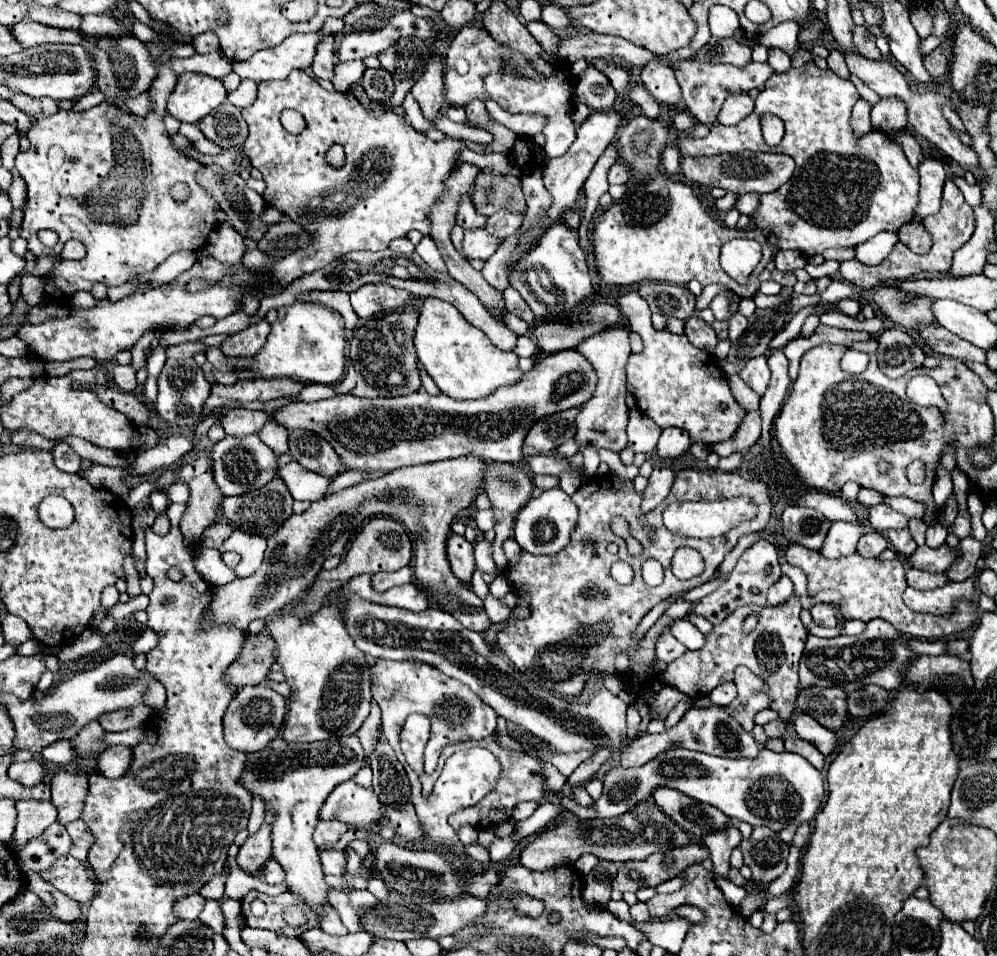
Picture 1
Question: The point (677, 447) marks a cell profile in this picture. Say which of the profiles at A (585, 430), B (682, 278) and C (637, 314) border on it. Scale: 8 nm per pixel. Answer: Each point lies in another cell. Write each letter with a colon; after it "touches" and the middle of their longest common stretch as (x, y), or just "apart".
A: apart
B: apart
C: touches (680, 428)

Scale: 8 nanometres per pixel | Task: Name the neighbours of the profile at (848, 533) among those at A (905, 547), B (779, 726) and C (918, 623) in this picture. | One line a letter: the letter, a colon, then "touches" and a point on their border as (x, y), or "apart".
A: apart
B: apart
C: touches (835, 558)

